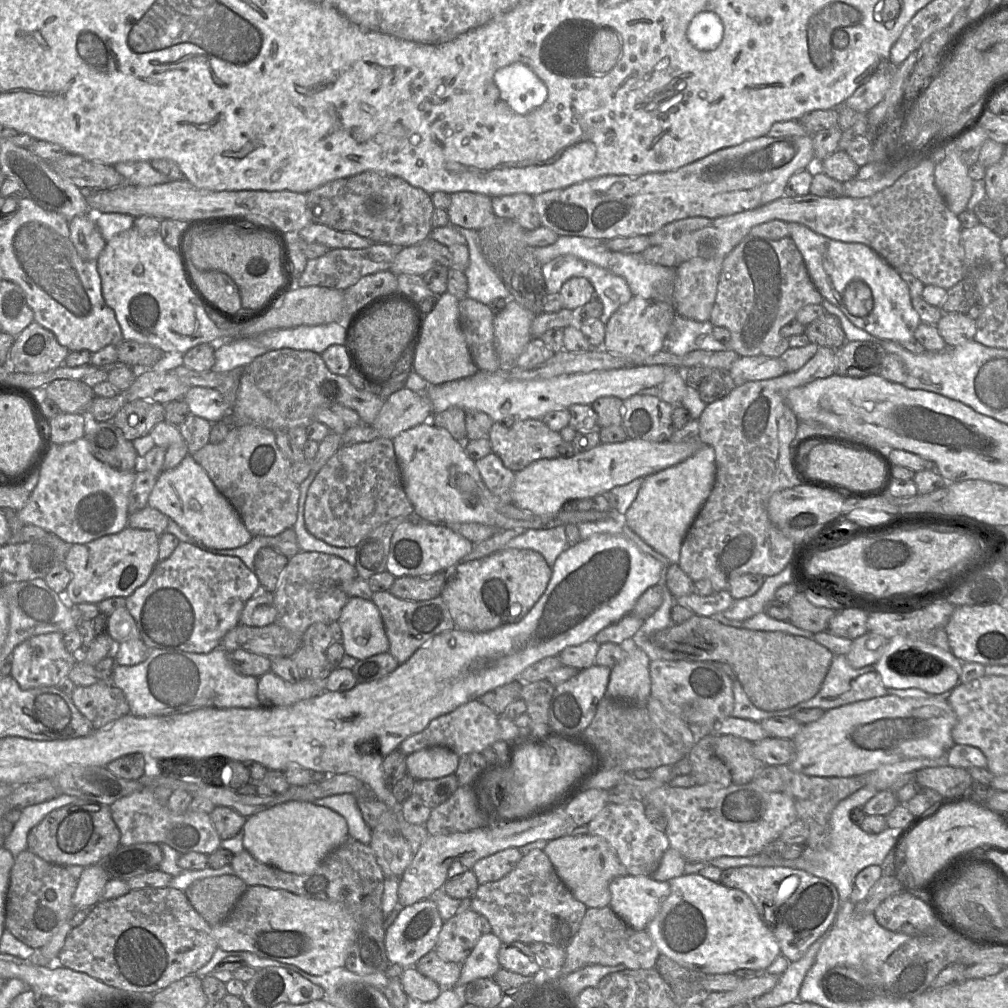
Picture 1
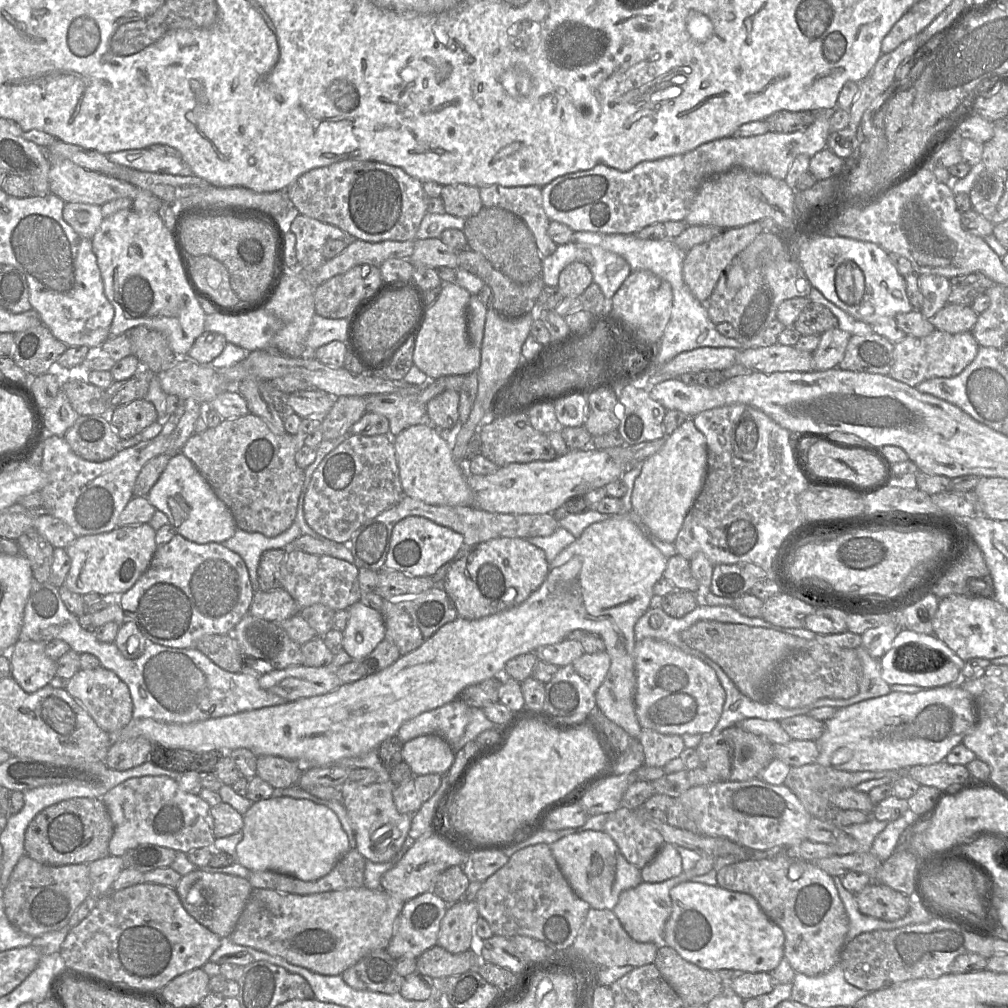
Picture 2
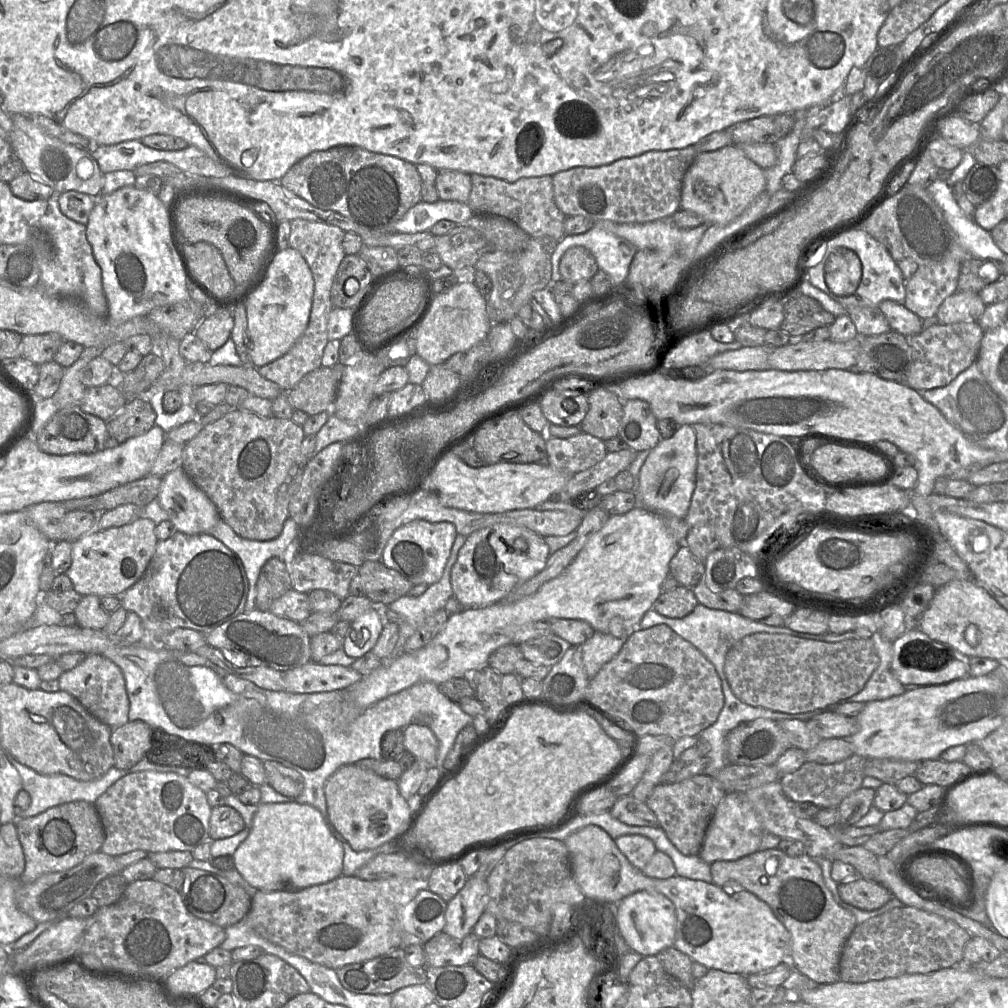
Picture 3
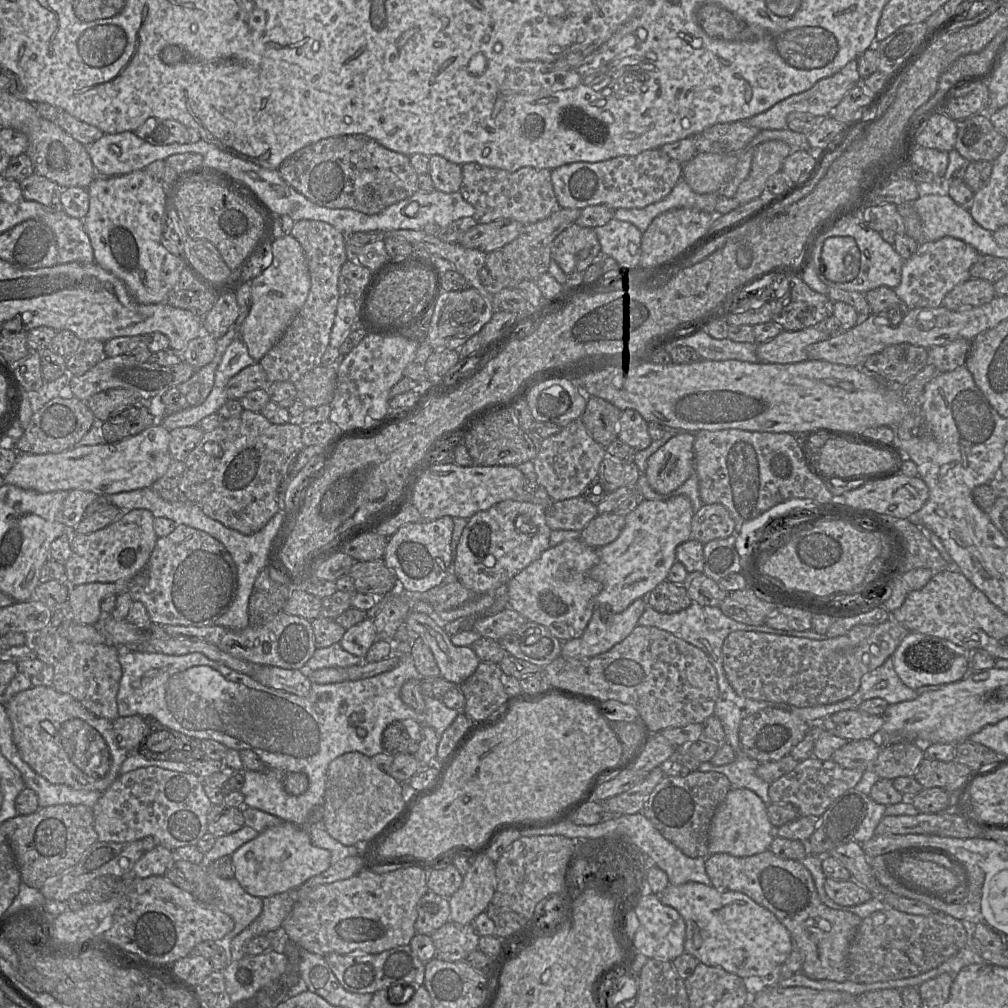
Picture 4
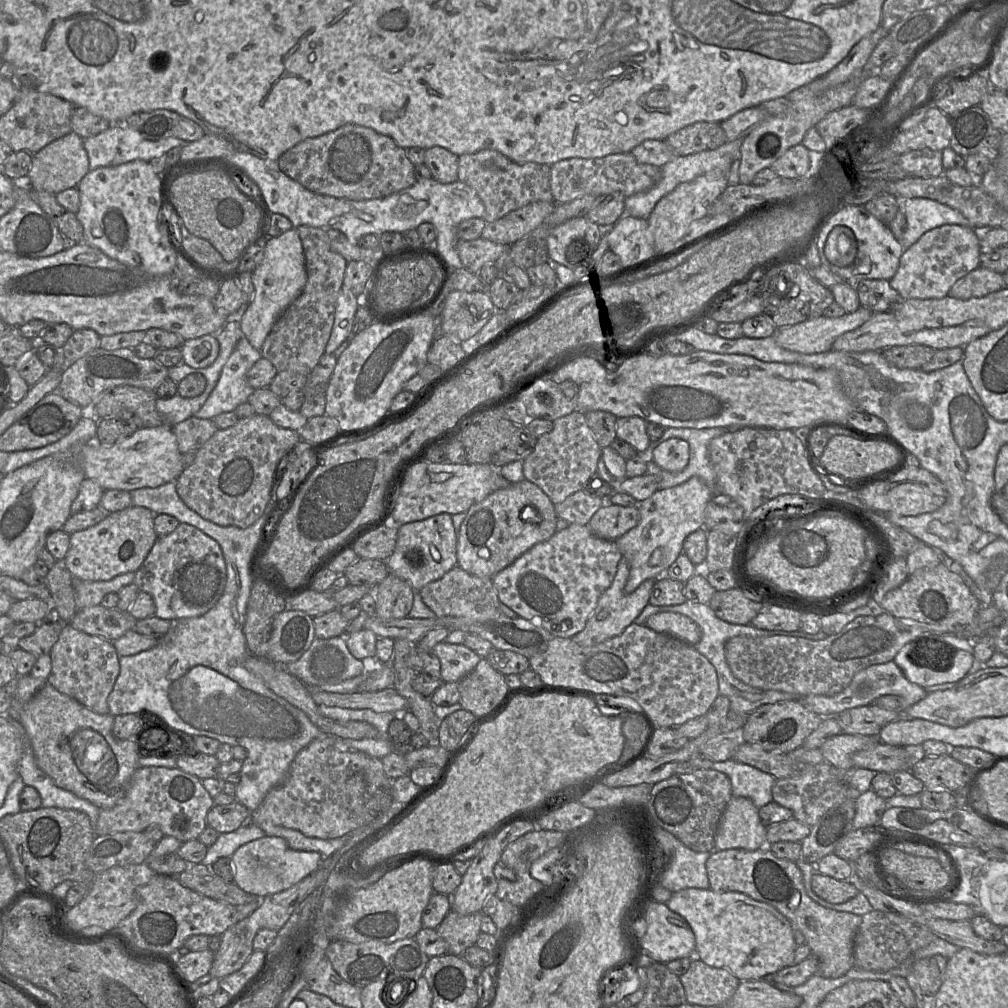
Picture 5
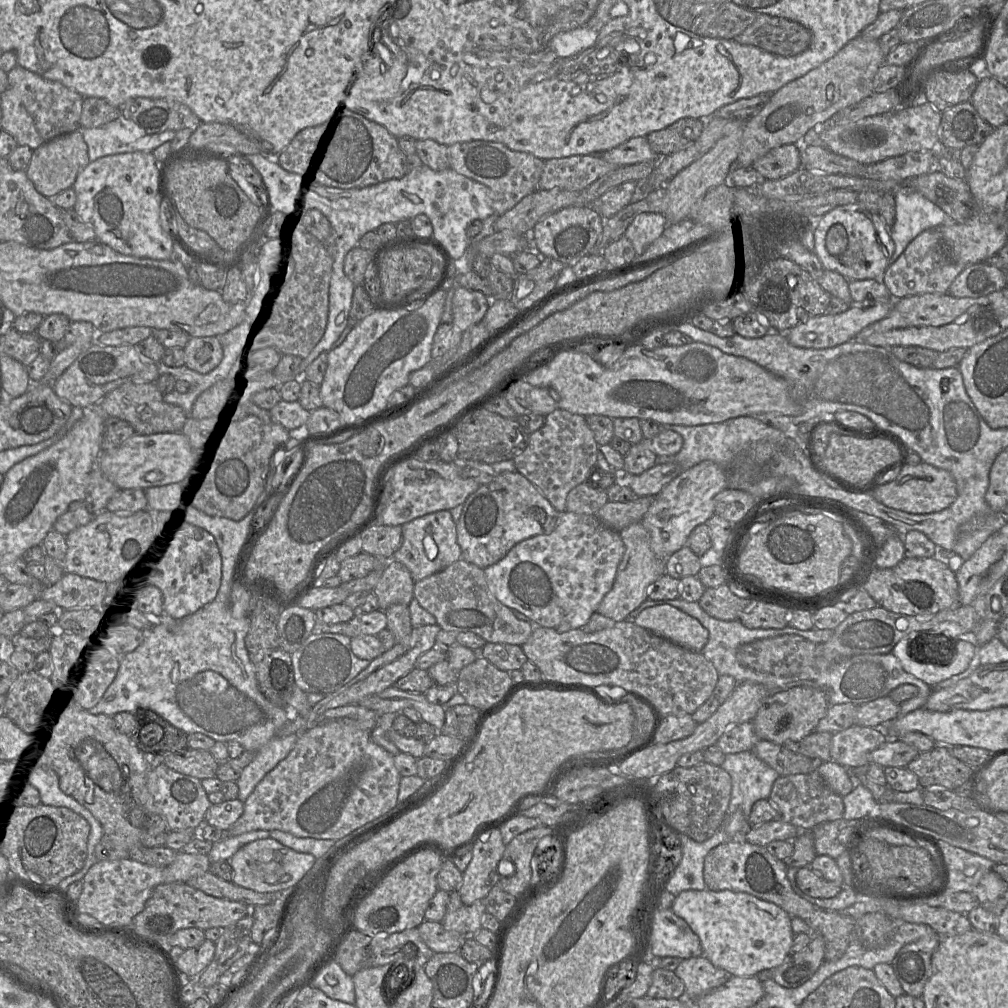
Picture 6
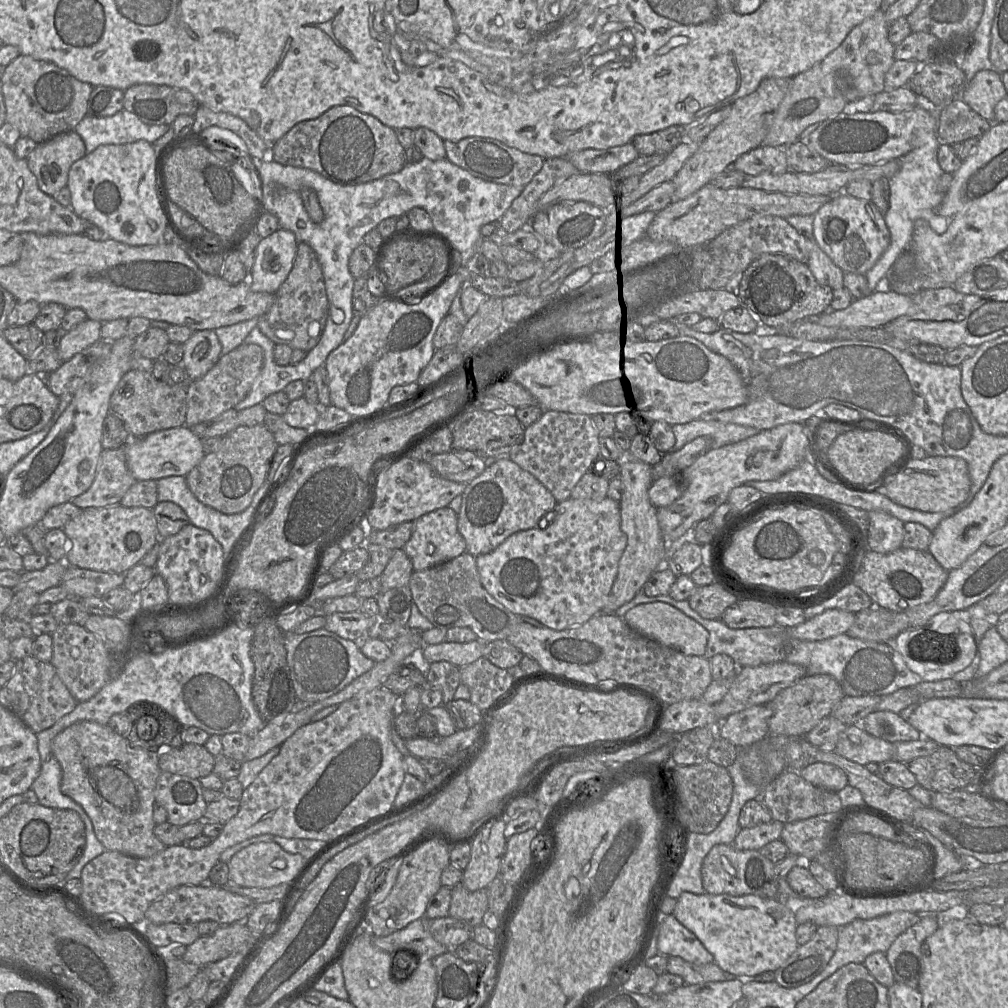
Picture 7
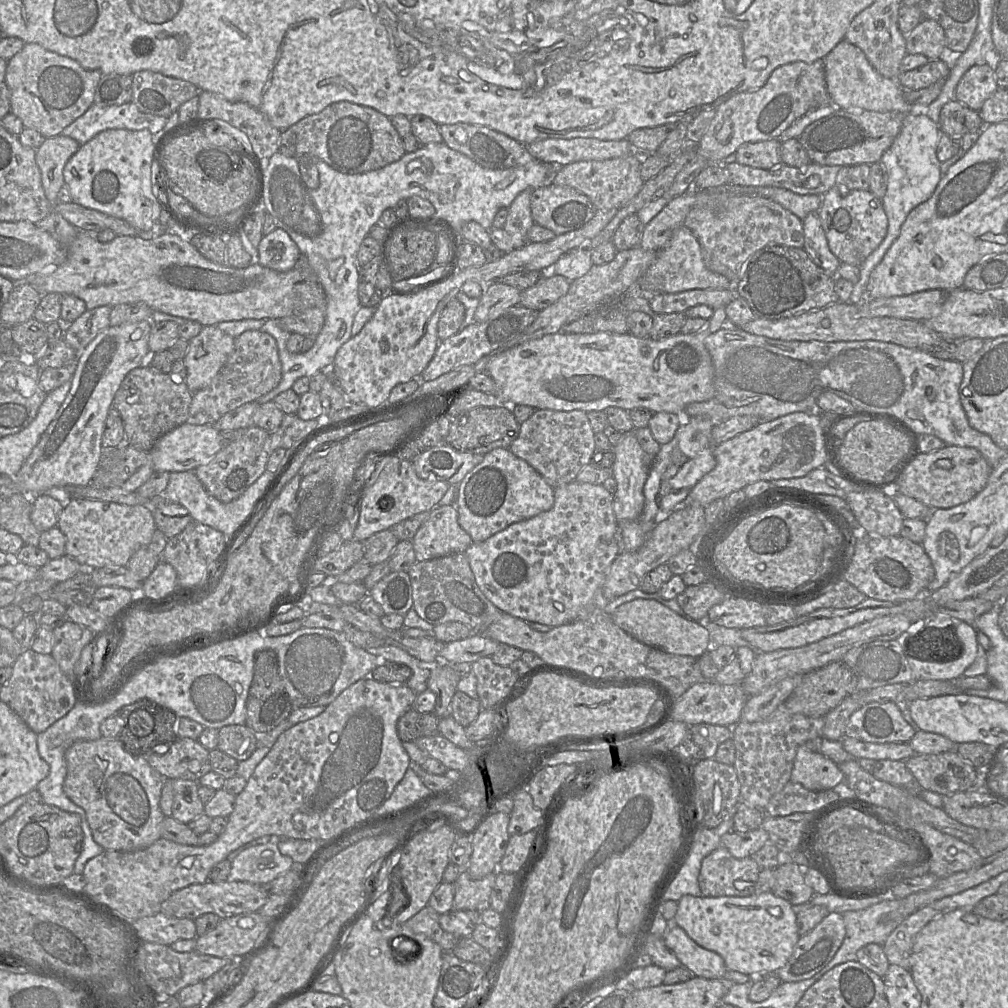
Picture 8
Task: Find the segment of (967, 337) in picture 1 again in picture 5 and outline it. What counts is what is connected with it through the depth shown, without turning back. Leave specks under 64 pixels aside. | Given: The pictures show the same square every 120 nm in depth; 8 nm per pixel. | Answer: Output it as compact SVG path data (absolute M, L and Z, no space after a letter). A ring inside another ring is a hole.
M978 267L957 280L949 290L948 296L960 300L981 298L1004 287L1002 274Z

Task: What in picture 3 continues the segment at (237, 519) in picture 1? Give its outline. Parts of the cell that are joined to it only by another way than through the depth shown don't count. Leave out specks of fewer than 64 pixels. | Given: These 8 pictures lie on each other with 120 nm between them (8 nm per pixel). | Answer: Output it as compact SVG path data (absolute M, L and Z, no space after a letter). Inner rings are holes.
M182 467L162 477L157 499L176 530L187 535L210 534L221 519L214 503L190 480Z

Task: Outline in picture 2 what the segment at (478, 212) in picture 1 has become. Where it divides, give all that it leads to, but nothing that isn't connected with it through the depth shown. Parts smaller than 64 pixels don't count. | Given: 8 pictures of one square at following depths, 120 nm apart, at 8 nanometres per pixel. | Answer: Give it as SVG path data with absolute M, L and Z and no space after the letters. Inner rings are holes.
M466 184L443 185L441 198L446 213L464 219L476 215L484 207L479 189Z

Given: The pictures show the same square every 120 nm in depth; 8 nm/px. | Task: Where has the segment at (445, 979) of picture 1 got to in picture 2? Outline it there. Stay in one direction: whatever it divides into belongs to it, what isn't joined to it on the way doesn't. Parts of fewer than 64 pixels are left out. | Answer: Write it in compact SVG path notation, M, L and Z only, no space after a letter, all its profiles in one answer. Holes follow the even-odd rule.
M435 945L417 958L417 973L425 979L447 978L476 969L479 960L471 948L465 952L453 954Z

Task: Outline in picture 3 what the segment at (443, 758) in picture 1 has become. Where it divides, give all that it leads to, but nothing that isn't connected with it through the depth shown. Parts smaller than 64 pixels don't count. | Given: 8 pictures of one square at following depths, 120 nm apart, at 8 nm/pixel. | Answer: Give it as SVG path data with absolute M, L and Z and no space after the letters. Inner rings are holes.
M409 724L404 729L404 747L416 760L423 760L434 766L438 740L432 730L422 724Z

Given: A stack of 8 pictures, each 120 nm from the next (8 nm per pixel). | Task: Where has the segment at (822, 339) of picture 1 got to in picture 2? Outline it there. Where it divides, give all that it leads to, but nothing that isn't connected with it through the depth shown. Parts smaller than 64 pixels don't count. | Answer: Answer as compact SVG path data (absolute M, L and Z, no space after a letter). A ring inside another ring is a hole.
M810 301L802 310L792 328L802 336L819 335L838 327L836 316L825 306Z

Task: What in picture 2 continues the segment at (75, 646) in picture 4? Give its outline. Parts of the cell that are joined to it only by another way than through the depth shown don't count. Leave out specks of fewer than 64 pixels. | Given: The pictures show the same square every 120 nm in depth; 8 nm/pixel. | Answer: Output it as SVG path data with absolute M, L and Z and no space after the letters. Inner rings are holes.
M102 666L79 670L67 681L65 690L82 705L97 725L108 733L116 733L133 719L133 703L127 685L114 672Z

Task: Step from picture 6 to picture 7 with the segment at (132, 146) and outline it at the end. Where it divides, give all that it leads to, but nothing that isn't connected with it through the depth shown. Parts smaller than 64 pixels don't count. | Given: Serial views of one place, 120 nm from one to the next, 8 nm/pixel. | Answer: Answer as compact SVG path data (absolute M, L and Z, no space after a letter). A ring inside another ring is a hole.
M122 109L105 117L86 115L74 131L83 139L88 154L106 144L127 144L138 140L153 144L169 128L168 124L146 124L136 114Z

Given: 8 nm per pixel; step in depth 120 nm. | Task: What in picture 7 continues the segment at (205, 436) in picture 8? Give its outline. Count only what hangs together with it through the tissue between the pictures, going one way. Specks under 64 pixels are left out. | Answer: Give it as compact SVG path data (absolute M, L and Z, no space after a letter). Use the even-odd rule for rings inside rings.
M186 425L131 438L123 447L129 471L136 481L186 476L204 458L203 440Z

